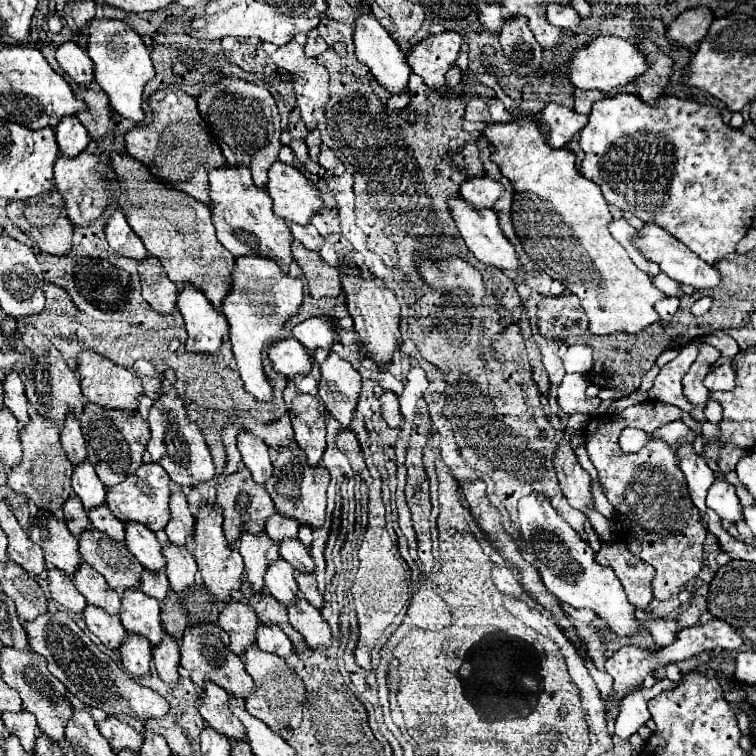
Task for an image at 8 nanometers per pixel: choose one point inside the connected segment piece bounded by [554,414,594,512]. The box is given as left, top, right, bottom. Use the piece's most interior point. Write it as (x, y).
(575, 483)

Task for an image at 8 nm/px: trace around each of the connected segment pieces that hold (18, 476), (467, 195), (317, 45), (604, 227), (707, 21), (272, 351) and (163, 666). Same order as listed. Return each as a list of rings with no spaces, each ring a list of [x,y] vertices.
[[[30,412],[30,424],[26,424],[20,430],[20,440],[22,440],[22,450],[24,450],[22,464],[20,468],[14,468],[8,472],[8,486],[16,494],[24,494],[28,500],[44,500],[42,508],[62,518],[62,508],[72,494],[70,476],[74,468],[68,462],[60,446],[58,426],[52,420],[46,420],[44,416],[36,416],[36,412]]]
[[[488,176],[470,178],[460,188],[460,196],[466,202],[474,204],[476,208],[492,208],[502,194],[504,194],[504,186]]]
[[[310,34],[310,36],[308,36],[308,42],[306,42],[306,46],[304,46],[304,52],[306,52],[306,56],[310,56],[310,58],[318,58],[326,48],[328,48],[328,46],[326,46],[324,38],[320,38],[320,36],[316,36],[316,34]]]
[[[512,120],[508,124],[488,124],[484,128],[484,136],[492,146],[498,148],[490,158],[502,170],[502,174],[514,184],[516,196],[512,204],[512,220],[518,238],[522,240],[524,250],[536,262],[542,260],[540,266],[550,274],[550,278],[562,282],[568,290],[572,290],[590,320],[590,332],[594,334],[612,334],[612,332],[640,332],[642,328],[654,324],[658,320],[658,312],[654,308],[656,300],[662,300],[666,294],[660,292],[648,272],[642,272],[626,254],[624,246],[614,240],[608,230],[612,222],[612,214],[602,196],[602,188],[588,178],[584,178],[576,170],[574,152],[562,148],[554,150],[546,144],[536,122],[520,126],[520,122]]]
[[[696,6],[682,12],[670,26],[668,26],[668,40],[678,42],[682,46],[696,46],[706,36],[714,14],[706,6]]]
[[[286,338],[282,342],[272,344],[268,348],[268,356],[272,360],[272,366],[288,378],[308,374],[312,368],[310,352],[302,348],[302,344],[296,338]]]
[[[164,634],[164,640],[158,648],[154,648],[154,666],[158,670],[158,676],[168,682],[168,684],[176,684],[180,674],[178,674],[178,666],[180,666],[180,648],[178,642]]]

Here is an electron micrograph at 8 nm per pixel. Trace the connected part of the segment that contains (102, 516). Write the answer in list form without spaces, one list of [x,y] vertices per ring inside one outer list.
[[[102,506],[102,508],[94,508],[94,512],[88,512],[90,516],[90,522],[96,530],[108,534],[110,538],[118,540],[118,542],[124,542],[124,524],[110,512],[110,508]]]

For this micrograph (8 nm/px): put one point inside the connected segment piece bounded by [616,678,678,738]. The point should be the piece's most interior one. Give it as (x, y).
(634, 713)

